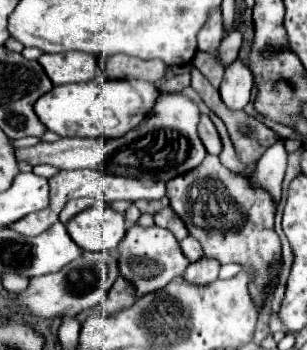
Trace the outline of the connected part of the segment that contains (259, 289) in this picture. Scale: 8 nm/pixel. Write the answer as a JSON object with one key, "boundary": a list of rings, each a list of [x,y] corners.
{"boundary":[[[206,154],[200,166],[172,178],[168,184],[170,206],[184,220],[188,232],[202,244],[204,256],[218,258],[218,262],[238,262],[254,276],[250,294],[256,306],[264,300],[264,286],[268,282],[268,264],[282,256],[278,234],[274,232],[274,204],[268,192],[250,186],[250,182],[226,170],[218,156]]]}

